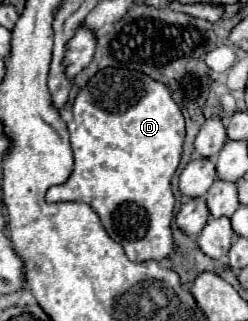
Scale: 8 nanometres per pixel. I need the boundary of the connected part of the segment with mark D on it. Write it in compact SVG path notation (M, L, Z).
M100 70L78 92L72 106L74 120L68 124L70 144L74 152L74 172L62 186L52 186L46 192L48 202L86 202L100 216L112 240L124 246L132 262L164 260L174 252L174 192L172 176L178 170L184 144L184 116L172 100L168 88L142 72L132 70Z

